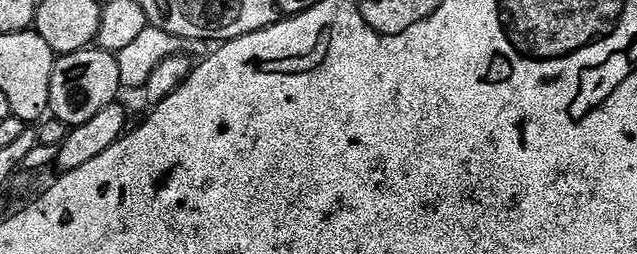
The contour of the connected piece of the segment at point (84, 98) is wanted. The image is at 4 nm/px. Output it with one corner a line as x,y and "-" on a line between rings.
97,47
61,54
55,60
50,88
50,113
69,127
88,123
92,115
119,100
118,89
123,88
117,56

